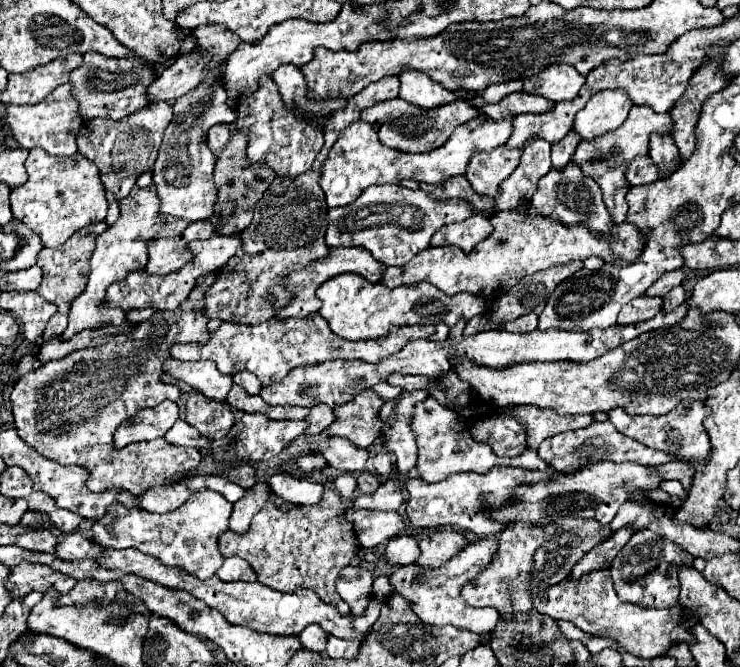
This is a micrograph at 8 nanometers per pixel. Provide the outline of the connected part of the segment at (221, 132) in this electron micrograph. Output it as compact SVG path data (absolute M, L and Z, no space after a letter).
M215 124L215 126L209 130L209 134L207 134L207 144L209 144L209 148L211 148L213 152L219 152L219 150L229 142L229 138L231 138L229 128L223 126L223 124Z

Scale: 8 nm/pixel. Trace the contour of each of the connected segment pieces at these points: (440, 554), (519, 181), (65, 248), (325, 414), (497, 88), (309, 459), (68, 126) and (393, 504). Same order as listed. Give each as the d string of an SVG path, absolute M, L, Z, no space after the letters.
M435 532L419 540L421 556L417 558L415 564L421 568L439 568L465 546L467 546L465 536L457 532Z
M537 138L533 144L527 144L523 148L519 166L509 178L501 182L499 194L493 198L493 206L489 208L489 214L495 214L499 210L511 210L515 206L531 202L539 178L543 178L551 168L549 150L551 144L541 138Z
M95 224L89 226L87 230L79 230L79 234L73 234L73 238L69 238L63 246L59 248L43 248L39 254L39 266L43 270L43 280L39 284L39 296L43 296L47 302L57 304L57 314L49 320L45 332L43 332L43 340L51 338L51 336L59 336L65 332L67 328L67 310L71 306L71 302L85 290L87 284L87 274L89 274L89 258L91 252L95 250L95 240L99 234L103 234L107 230L107 224Z
M313 406L311 414L307 416L307 422L309 422L309 428L305 430L305 434L309 434L309 436L321 434L323 430L327 430L335 422L333 408L329 408L329 406Z
M511 80L511 82L499 82L499 84L491 84L487 90L483 90L483 98L487 102L499 102L499 98L503 98L505 94L517 92L523 88L521 80Z
M301 454L295 458L295 464L299 466L299 470L303 474L309 474L309 472L319 472L327 466L327 462L323 462L323 458L317 458L317 454Z
M63 84L35 106L7 106L7 122L13 130L15 140L23 148L43 148L53 156L73 156L77 152L75 136L83 124L83 118L79 114L79 102L73 98L71 90L71 84Z
M387 480L373 494L359 494L353 500L355 508L363 510L399 510L405 502L403 488L395 480Z

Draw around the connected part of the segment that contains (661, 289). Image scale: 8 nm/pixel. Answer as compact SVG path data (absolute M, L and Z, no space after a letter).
M675 270L675 272L669 272L669 274L663 274L647 292L645 296L659 296L663 298L669 290L673 290L675 286L679 286L685 278L685 272L683 270Z

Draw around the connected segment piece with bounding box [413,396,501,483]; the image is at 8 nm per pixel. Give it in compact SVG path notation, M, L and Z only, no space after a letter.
M427 396L427 400L421 400L415 408L413 418L413 430L417 436L419 446L419 458L417 458L417 472L419 478L428 483L437 483L448 477L450 473L469 472L481 468L493 468L495 464L501 464L501 458L495 456L495 452L481 442L475 442L465 426L461 426L457 412L441 406L433 396Z

